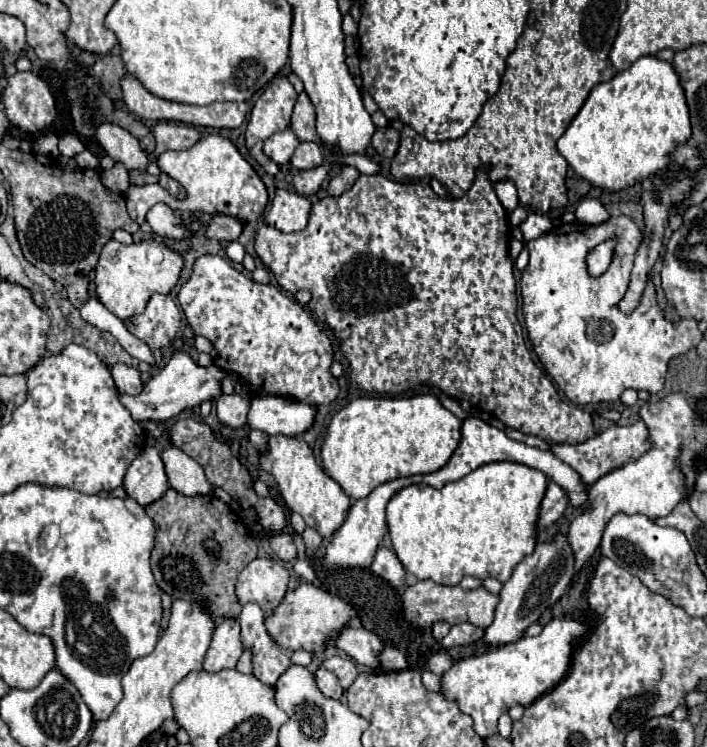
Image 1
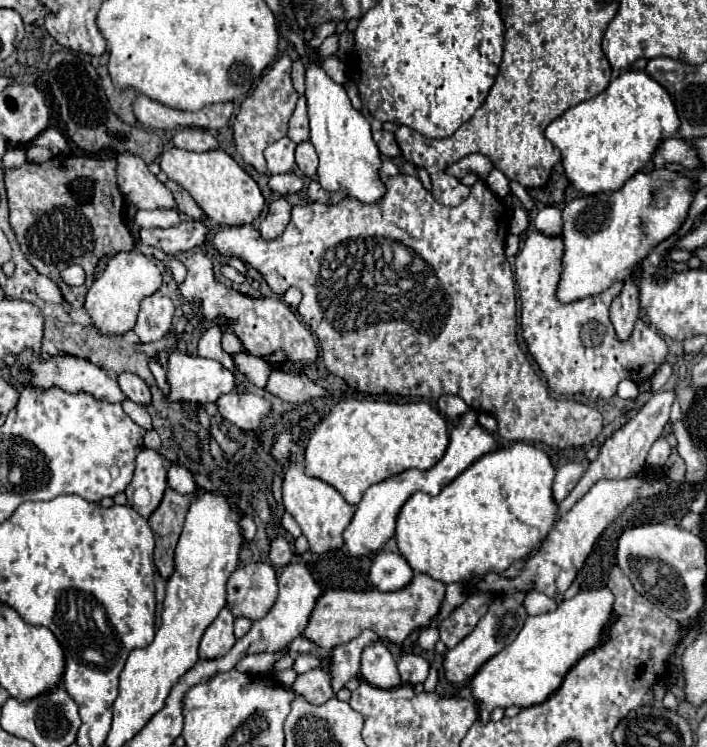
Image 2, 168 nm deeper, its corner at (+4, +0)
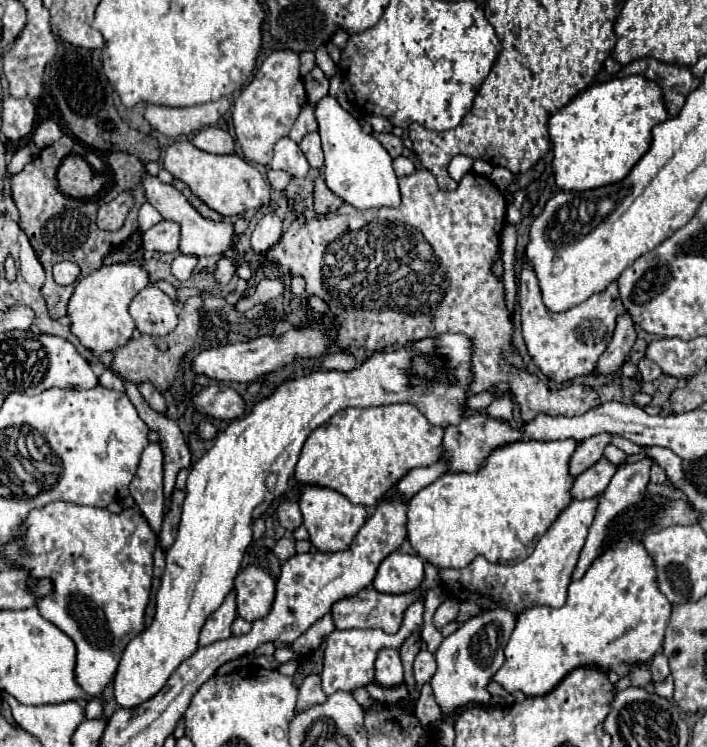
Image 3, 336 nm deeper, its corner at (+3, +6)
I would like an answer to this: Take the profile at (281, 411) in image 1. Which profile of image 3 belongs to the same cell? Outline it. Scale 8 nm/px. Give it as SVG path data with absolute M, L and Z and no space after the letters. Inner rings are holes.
M208 385L194 397L194 403L200 413L216 419L234 421L246 413L244 397L236 389L224 385Z

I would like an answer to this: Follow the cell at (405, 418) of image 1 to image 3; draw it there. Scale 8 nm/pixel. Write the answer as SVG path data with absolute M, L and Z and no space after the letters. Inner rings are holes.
M412 403L348 407L310 433L294 477L298 483L330 487L356 505L374 507L410 469L428 467L440 459L442 435L444 429L430 425Z

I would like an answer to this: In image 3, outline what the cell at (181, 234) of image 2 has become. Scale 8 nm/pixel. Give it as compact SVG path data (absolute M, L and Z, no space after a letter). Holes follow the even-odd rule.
M162 221L146 231L146 239L142 235L142 247L146 251L156 253L176 253L180 243L180 225L174 221Z

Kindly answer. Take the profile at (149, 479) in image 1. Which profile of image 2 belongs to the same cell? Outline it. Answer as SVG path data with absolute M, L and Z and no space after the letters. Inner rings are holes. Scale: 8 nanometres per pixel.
M143 449L137 455L137 467L135 467L135 475L133 481L129 483L129 487L125 489L129 505L141 515L141 517L149 517L161 503L163 491L167 487L167 469L163 465L163 457L153 451L153 449ZM137 487L145 487L151 493L151 501L145 507L139 507L133 503L133 491Z

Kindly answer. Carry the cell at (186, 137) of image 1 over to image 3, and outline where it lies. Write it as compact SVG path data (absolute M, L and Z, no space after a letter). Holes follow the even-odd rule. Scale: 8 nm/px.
M204 127L196 131L190 143L208 153L234 153L234 139L218 127Z

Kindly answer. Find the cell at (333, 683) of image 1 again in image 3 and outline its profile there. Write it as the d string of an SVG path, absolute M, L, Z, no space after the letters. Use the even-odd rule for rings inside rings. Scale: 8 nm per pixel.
M316 673L308 675L308 677L302 681L302 685L300 685L296 709L302 711L302 709L308 709L308 707L318 705L318 703L324 703L324 701L326 701L326 693L322 691L320 675L316 675Z

